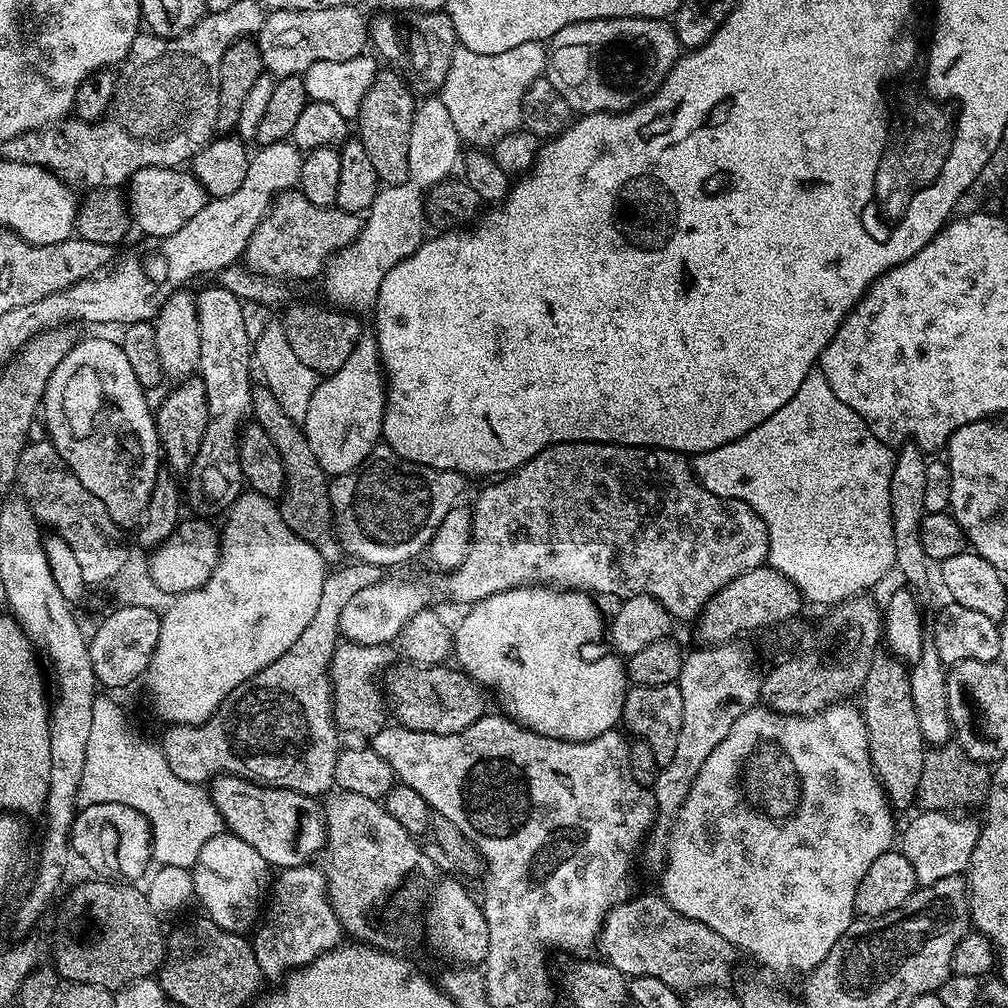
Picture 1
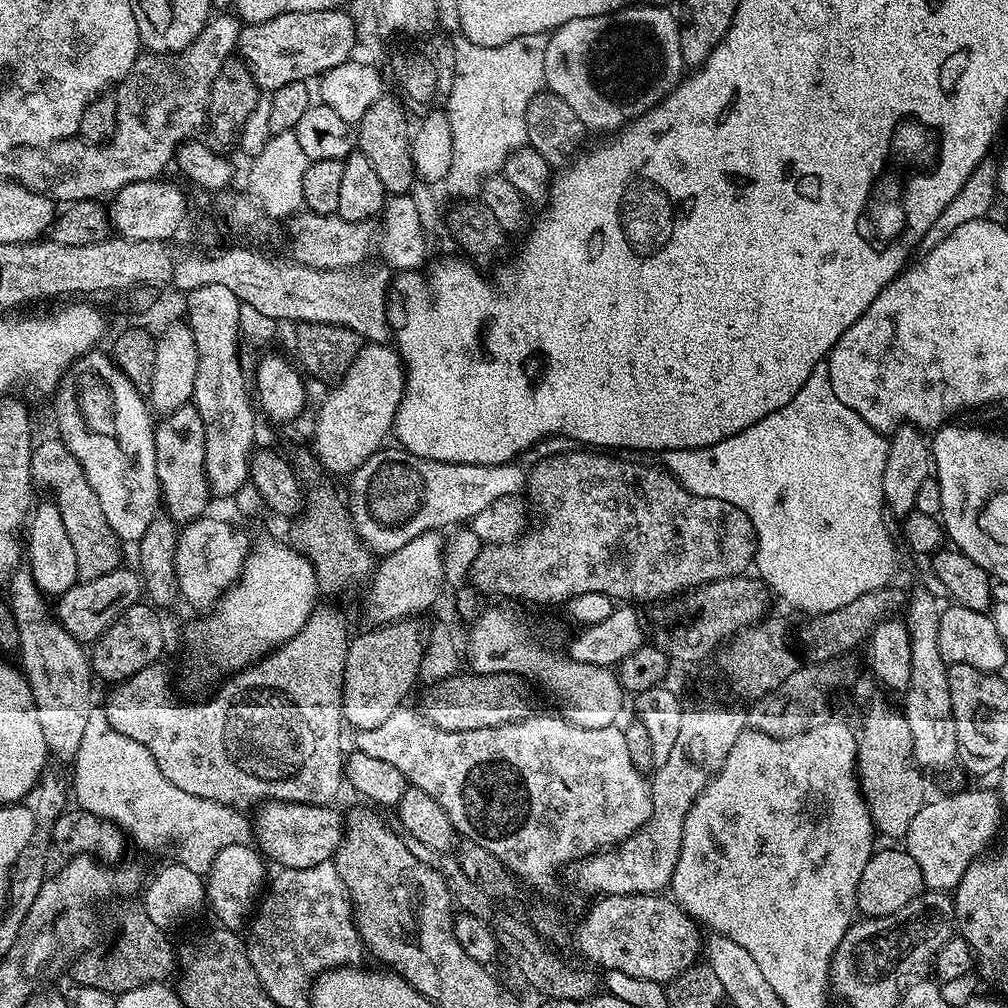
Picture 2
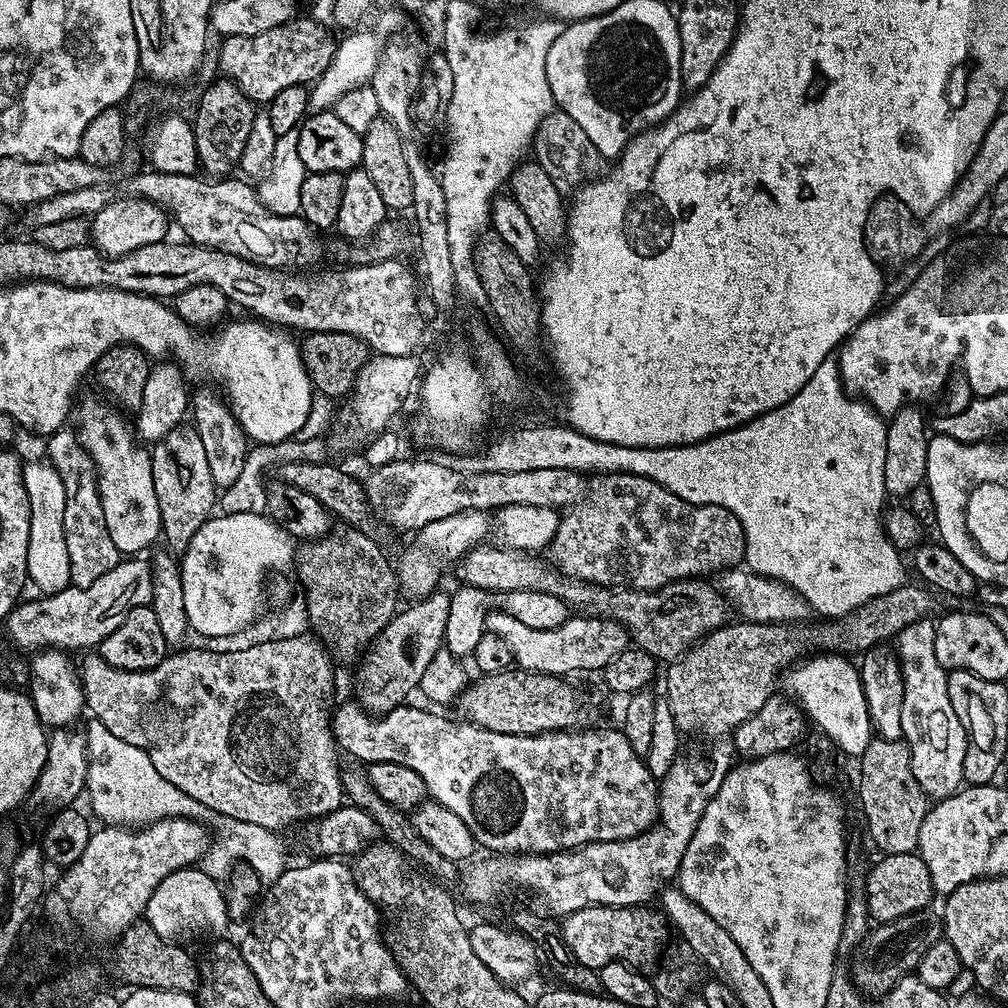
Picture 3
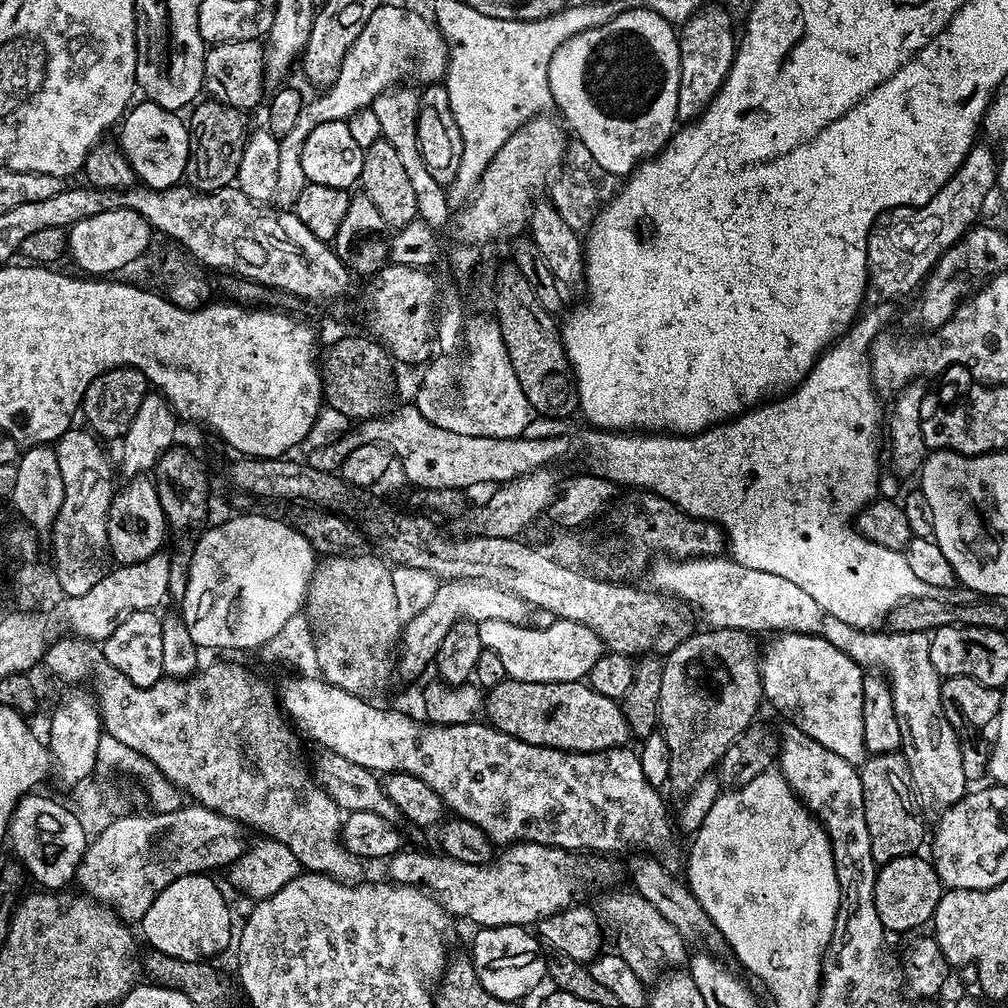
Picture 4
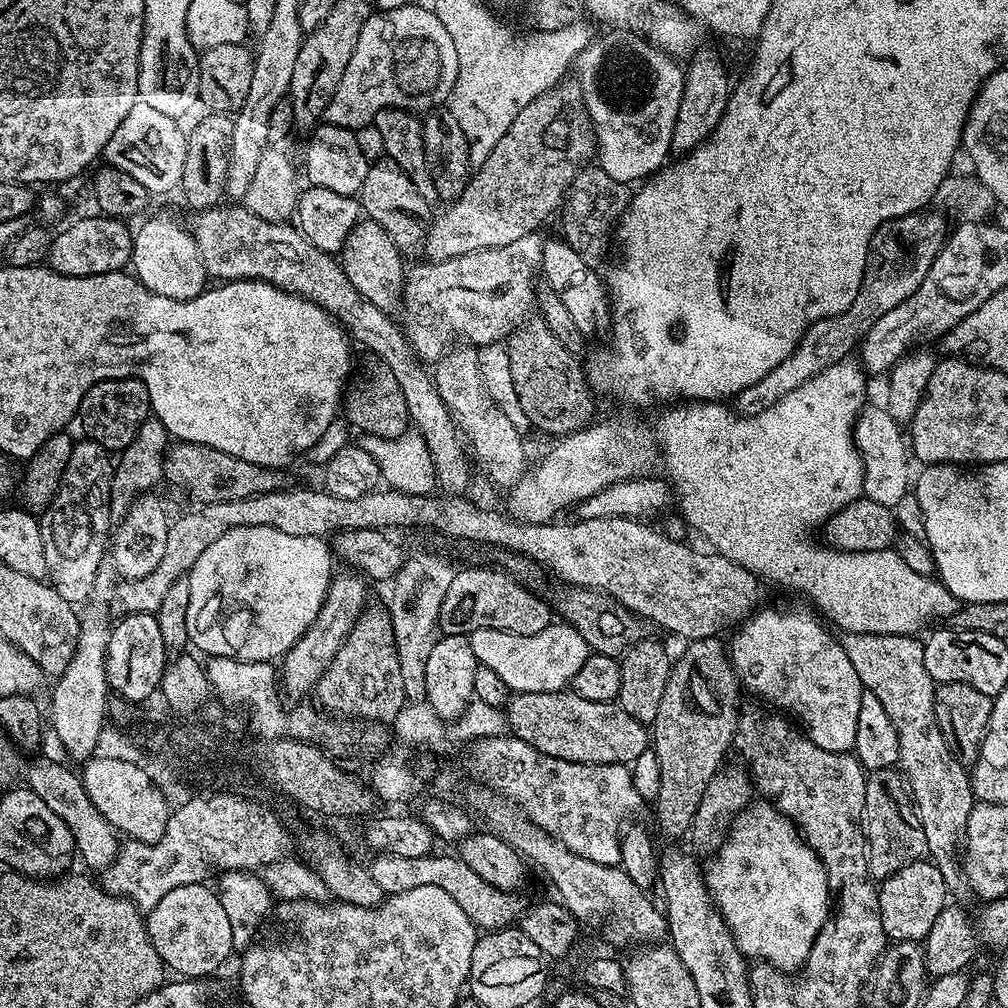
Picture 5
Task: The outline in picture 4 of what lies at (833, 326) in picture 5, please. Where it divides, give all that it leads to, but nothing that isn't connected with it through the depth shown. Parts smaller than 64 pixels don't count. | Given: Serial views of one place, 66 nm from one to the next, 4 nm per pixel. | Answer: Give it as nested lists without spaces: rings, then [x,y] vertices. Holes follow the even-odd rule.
[[[973,146],[966,154],[960,169],[952,175],[930,198],[930,202],[919,206],[905,206],[903,208],[889,208],[880,213],[872,221],[872,229],[868,235],[868,291],[866,300],[869,305],[881,302],[899,301],[899,296],[904,296],[908,291],[919,289],[923,285],[932,267],[940,260],[940,255],[950,246],[954,246],[964,236],[969,228],[977,223],[981,215],[980,207],[983,198],[992,187],[998,184],[998,156],[991,147],[980,148]]]

